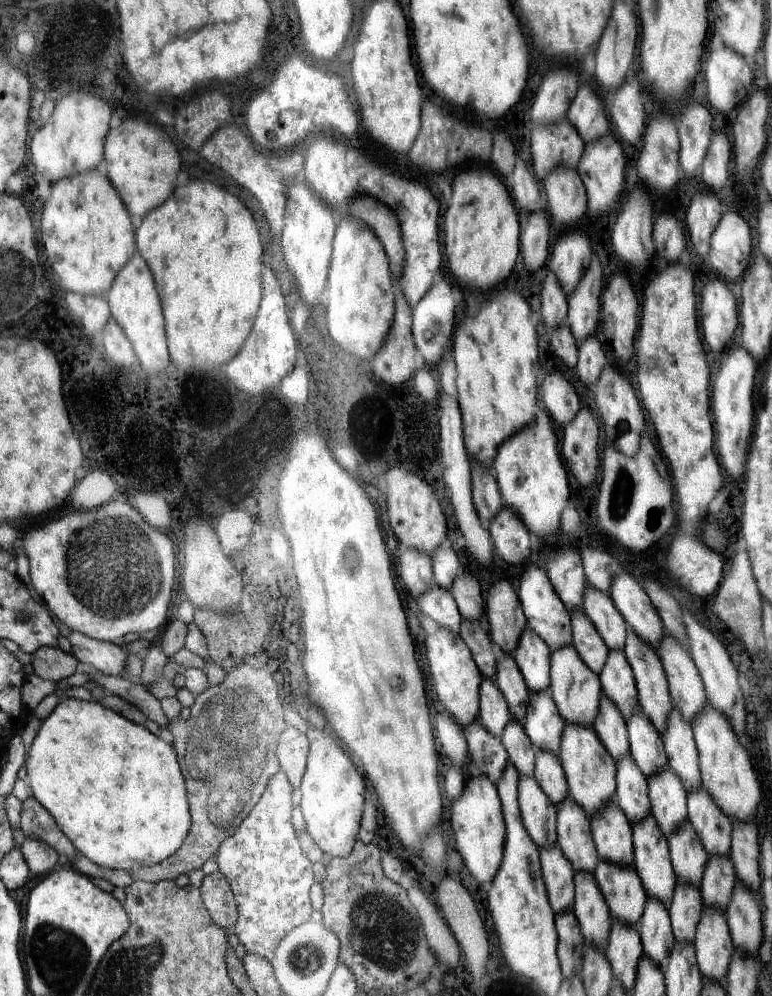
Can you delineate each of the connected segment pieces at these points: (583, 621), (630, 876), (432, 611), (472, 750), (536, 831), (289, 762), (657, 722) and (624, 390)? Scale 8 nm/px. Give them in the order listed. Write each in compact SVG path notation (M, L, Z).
M567 610L572 628L573 646L582 662L594 672L599 674L606 664L608 648L600 638L600 632L586 616L584 610Z
M598 856L593 874L602 897L608 904L611 919L638 928L647 895L635 868L612 864Z
M434 581L430 584L430 590L422 596L415 598L420 608L421 615L432 618L436 624L446 626L448 630L460 633L462 618L458 611L456 602L448 590L438 586Z
M478 719L463 730L472 769L486 774L492 782L496 783L502 778L502 772L508 764L508 754L502 745L501 738L490 734Z
M532 774L518 778L518 803L522 823L536 846L556 841L557 812Z
M288 725L279 736L277 756L281 770L284 770L293 788L301 787L301 781L309 754L309 741L298 728Z
M626 626L626 641L624 642L624 656L628 660L628 664L632 668L634 681L636 682L638 692L638 703L642 706L646 718L654 724L654 728L660 732L660 735L666 730L666 722L672 710L672 701L669 692L669 685L664 673L664 666L660 661L657 650L652 648L648 642L644 642L642 638L636 636L632 626Z
M609 360L608 365L602 370L598 382L596 382L596 406L602 424L604 424L604 432L606 432L607 441L612 442L620 452L624 452L626 456L634 456L638 452L640 446L640 438L644 432L644 416L642 416L642 408L626 380L626 376L622 374L622 370L616 370L612 364L616 364L614 360Z

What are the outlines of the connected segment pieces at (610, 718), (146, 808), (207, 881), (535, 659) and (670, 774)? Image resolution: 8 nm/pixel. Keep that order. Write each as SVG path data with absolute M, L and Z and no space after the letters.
M604 690L600 692L600 704L598 704L598 716L594 718L593 728L600 742L612 754L614 761L620 760L629 752L629 739L627 736L627 724L620 710L606 698Z
M62 698L52 714L40 724L38 734L36 734L34 742L32 742L28 758L26 758L28 786L32 790L32 797L52 816L62 833L72 842L78 855L83 855L94 864L106 869L124 869L130 872L141 867L159 864L182 846L191 826L191 817L185 779L183 778L177 755L170 744L152 734L144 726L131 722L124 716L91 699L80 701L76 698Z
M220 870L205 876L199 890L210 919L222 929L233 931L239 915L230 882L226 876L223 876Z
M526 624L513 658L530 692L549 689L550 652L548 644Z
M670 766L647 779L651 812L668 837L687 820L687 792L680 776Z

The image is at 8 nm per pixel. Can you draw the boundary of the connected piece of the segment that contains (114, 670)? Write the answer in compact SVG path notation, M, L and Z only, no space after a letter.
M72 630L68 637L71 654L82 667L90 666L106 675L124 676L126 654L121 643L100 641Z

